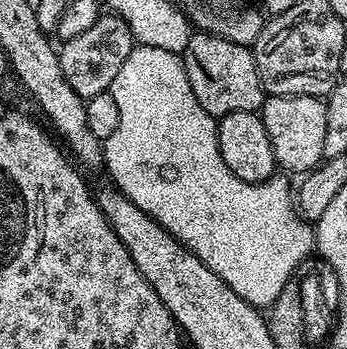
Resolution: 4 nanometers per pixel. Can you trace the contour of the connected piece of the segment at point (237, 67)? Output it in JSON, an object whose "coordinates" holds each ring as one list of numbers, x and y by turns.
{"coordinates":[[196,30,186,43,182,59,186,77,190,78,190,87,206,114,219,118,238,110,259,112,264,107,266,93,249,45,230,42,212,32]]}

